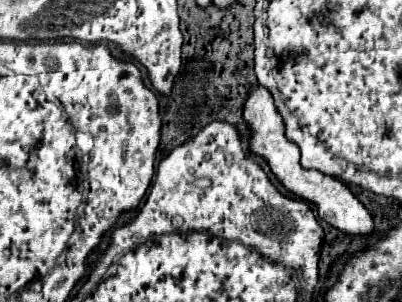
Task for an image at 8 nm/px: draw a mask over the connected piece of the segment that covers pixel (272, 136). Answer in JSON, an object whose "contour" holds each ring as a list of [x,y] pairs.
{"contour":[[[256,84],[248,90],[248,100],[244,104],[244,122],[250,130],[250,142],[248,150],[260,158],[266,160],[270,170],[276,174],[276,178],[282,182],[286,190],[296,194],[298,198],[310,202],[316,206],[316,212],[322,220],[336,226],[338,230],[346,234],[368,234],[374,230],[374,222],[370,212],[362,206],[362,202],[348,190],[346,184],[338,182],[332,176],[324,176],[318,170],[306,170],[300,166],[300,150],[294,142],[290,142],[284,134],[284,120],[278,114],[278,108],[274,104],[274,98],[268,88]]]}

